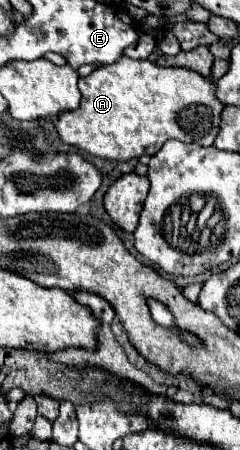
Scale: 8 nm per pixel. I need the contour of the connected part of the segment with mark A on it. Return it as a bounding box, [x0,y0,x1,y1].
[56,57,224,161]

